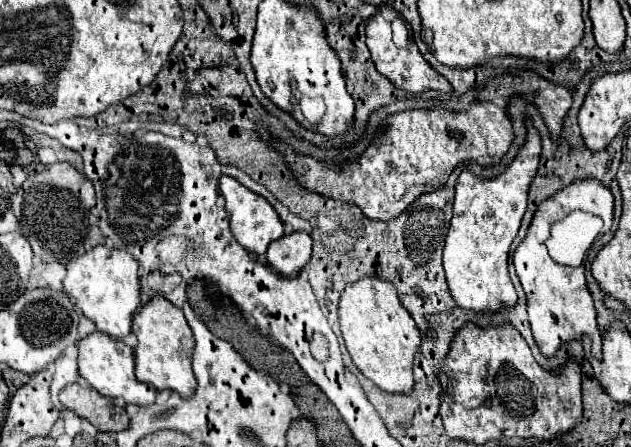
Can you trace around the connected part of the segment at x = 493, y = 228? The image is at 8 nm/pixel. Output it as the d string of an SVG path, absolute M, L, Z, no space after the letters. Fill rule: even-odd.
M528 124L528 140L514 162L496 178L476 178L462 172L456 182L454 216L444 246L444 270L452 300L462 310L500 314L516 304L516 290L508 276L508 254L526 212L526 192L538 168L540 136Z

